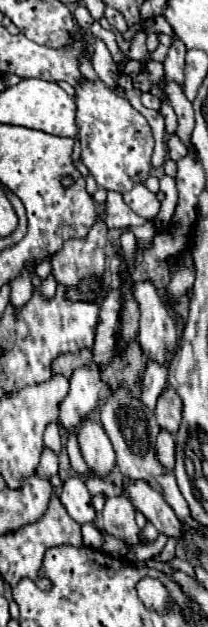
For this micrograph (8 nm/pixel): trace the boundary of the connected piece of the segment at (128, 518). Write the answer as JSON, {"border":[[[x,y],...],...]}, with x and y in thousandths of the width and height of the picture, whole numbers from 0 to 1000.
{"border":[[[538,791],[538,794],[510,794],[500,813],[490,813],[490,839],[519,852],[606,864],[615,871],[702,868],[644,823],[654,823],[654,813],[606,791]]]}

